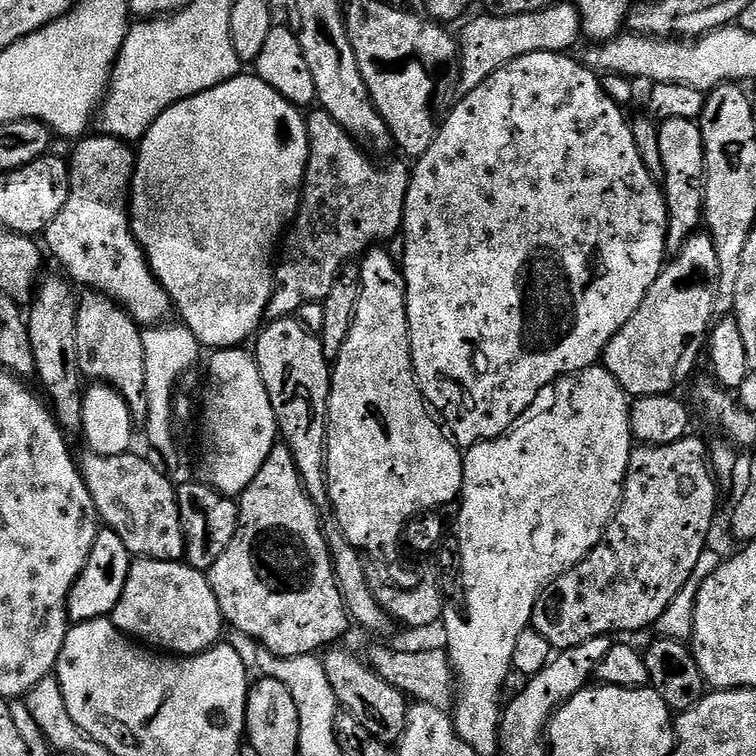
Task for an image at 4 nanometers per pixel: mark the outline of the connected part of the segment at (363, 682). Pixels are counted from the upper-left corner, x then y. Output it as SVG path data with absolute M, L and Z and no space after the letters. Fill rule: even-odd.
M329 647L322 656L327 681L337 696L339 707L358 718L358 722L362 722L362 726L366 726L366 730L370 730L374 738L378 738L383 744L395 745L408 725L409 701L403 692L387 684L379 674L372 671L365 661L363 664L354 653L340 647Z

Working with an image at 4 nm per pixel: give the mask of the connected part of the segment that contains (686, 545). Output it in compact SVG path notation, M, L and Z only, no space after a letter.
M695 434L684 436L678 442L670 442L666 446L658 446L657 444L640 444L633 447L632 457L628 463L626 470L626 478L624 479L624 493L620 499L620 507L617 508L612 521L604 528L604 538L600 541L593 552L586 559L578 562L567 572L562 574L557 580L553 580L547 588L541 592L538 602L532 611L531 627L538 630L538 634L542 634L542 638L546 638L546 642L552 644L553 649L563 650L570 646L579 646L581 642L587 642L589 638L598 638L599 636L612 636L616 632L640 632L643 628L651 629L656 625L658 620L662 618L663 612L667 609L674 598L678 596L678 592L682 590L686 582L690 581L691 575L694 574L694 566L698 563L698 558L707 546L707 535L710 531L711 523L718 515L716 503L719 502L720 496L716 493L717 477L714 475L710 463L710 448L706 443L703 444Z

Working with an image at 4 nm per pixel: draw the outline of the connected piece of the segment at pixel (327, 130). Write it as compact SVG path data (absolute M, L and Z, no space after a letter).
M312 111L306 116L308 165L300 206L283 241L284 261L279 261L275 269L275 288L266 315L269 321L291 317L304 303L324 301L345 264L363 257L369 248L391 240L404 227L409 165L388 164L379 168L328 112Z

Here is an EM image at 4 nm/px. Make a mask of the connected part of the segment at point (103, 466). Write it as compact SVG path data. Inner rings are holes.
M91 450L85 453L78 460L80 477L86 482L86 490L90 490L97 517L108 523L107 531L126 542L126 550L133 558L183 561L184 535L176 501L177 485L171 484L150 461L135 456L135 451L117 456L99 456Z

